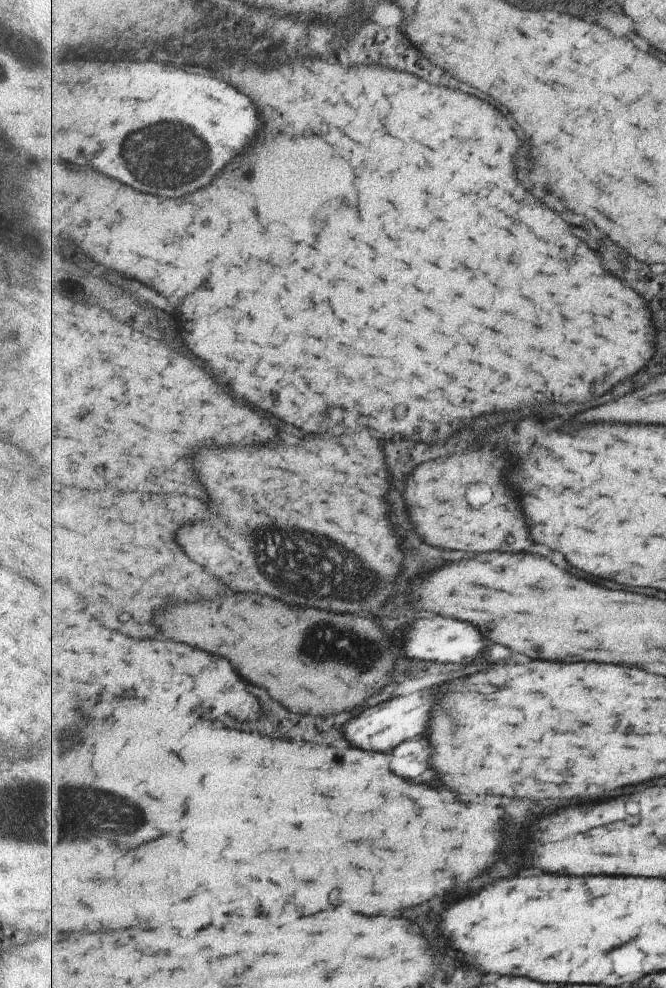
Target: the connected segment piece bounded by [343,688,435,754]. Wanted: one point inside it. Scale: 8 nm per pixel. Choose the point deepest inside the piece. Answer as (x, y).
(383, 727)

